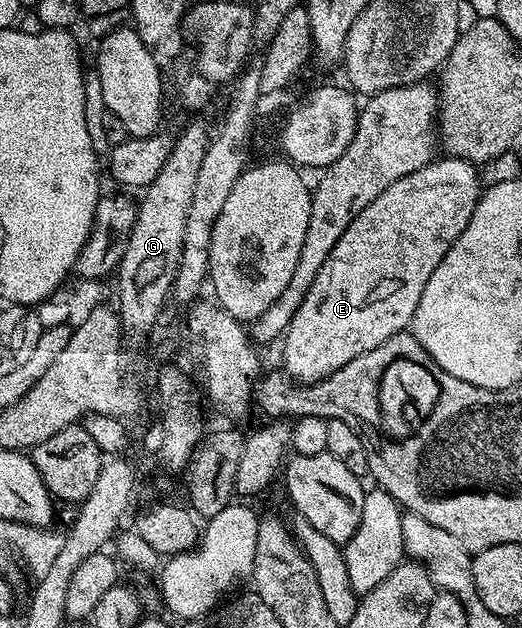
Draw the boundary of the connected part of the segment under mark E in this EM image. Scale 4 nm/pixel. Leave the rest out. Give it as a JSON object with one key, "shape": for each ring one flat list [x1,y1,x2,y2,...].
{"shape":[[447,155,441,156,441,158,441,161,440,158,434,159,428,165,418,167,418,171,410,171,410,175,398,179,398,183,390,183,390,187,386,187,386,191,382,191,382,195,378,195,378,199,368,201,365,204,365,209,356,213,354,223,343,226,344,234,341,237,339,234,335,238,334,251,330,251,326,263,322,263,322,271,318,271,314,283,310,283,310,291,306,295,306,299,302,299,302,307,298,307,294,319,288,325,282,338,282,346,284,345,284,366,282,369,293,381,300,385,324,381,331,373,338,371,338,367,350,363,350,359,358,359,358,355,366,355,366,351,374,351,374,347,386,343,386,339,390,339,396,333,405,332,411,326,414,311,418,311,418,299,422,299,422,291,426,291,426,283,430,283,430,275,434,275,434,267,438,267,438,263,442,263,442,259,446,255,446,251,450,251,454,239,458,239,458,235,462,235,462,231,466,231,466,223,470,223,470,219,474,215,474,207,480,202,482,192,480,177,476,174,479,173,477,166,473,165,471,161,463,161]]}

